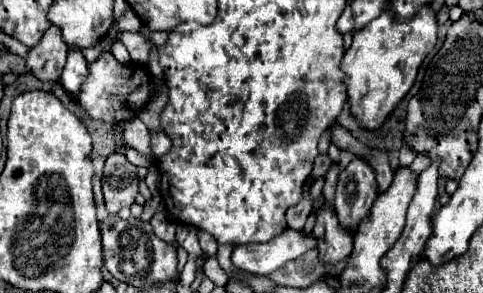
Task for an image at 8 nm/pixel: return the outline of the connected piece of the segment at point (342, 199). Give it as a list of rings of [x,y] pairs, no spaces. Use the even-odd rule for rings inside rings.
[[[360,158],[352,160],[338,176],[334,210],[340,226],[348,232],[356,230],[358,224],[368,218],[378,194],[374,170]]]

